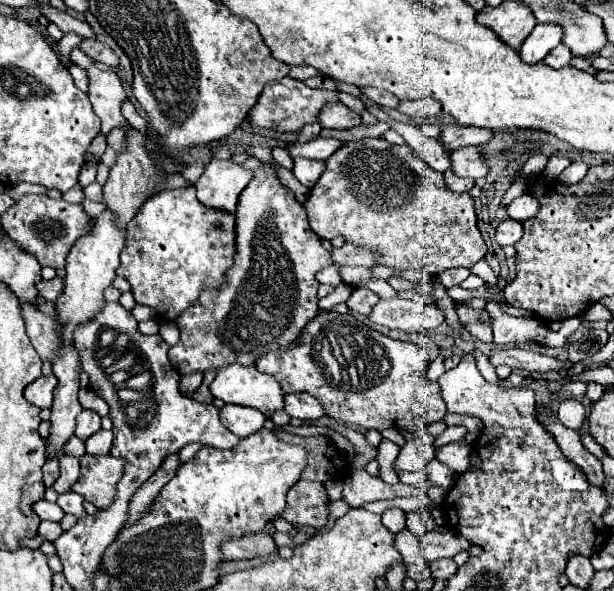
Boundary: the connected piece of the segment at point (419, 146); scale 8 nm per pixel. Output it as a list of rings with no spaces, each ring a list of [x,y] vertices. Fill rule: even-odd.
[[[361,94],[361,101],[367,105],[368,110],[378,120],[391,124],[392,129],[396,129],[404,139],[406,143],[434,169],[434,171],[448,171],[452,167],[452,161],[450,161],[450,149],[446,149],[440,139],[430,139],[430,137],[424,137],[420,133],[420,129],[416,125],[406,125],[406,123],[398,123],[391,119],[381,108],[377,108],[376,104],[371,104],[372,101]]]

